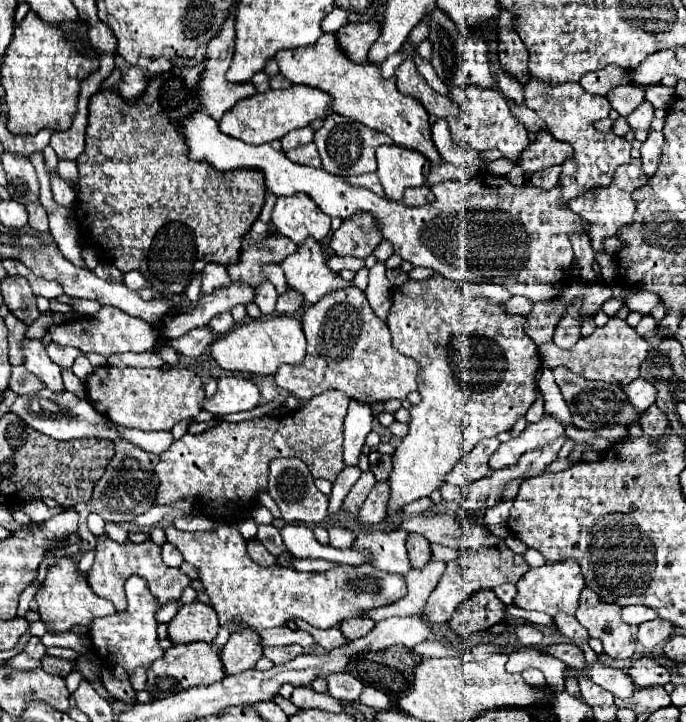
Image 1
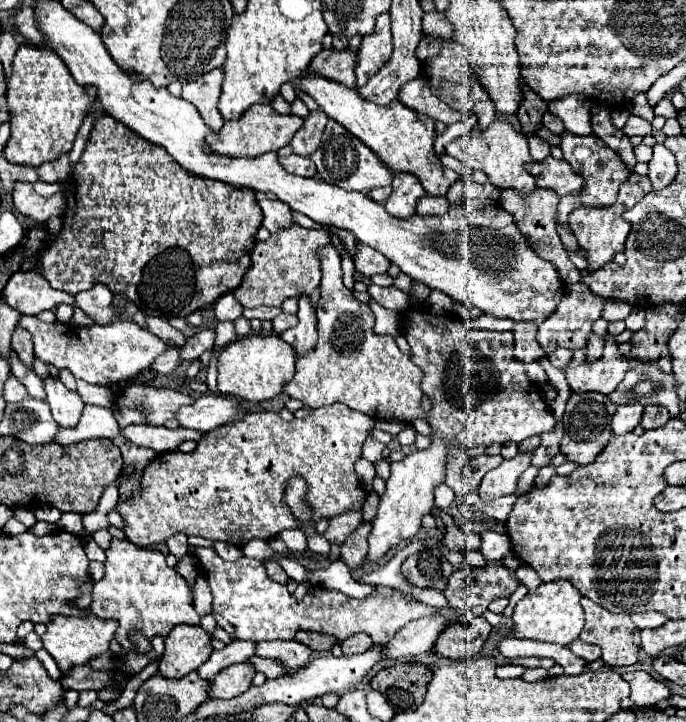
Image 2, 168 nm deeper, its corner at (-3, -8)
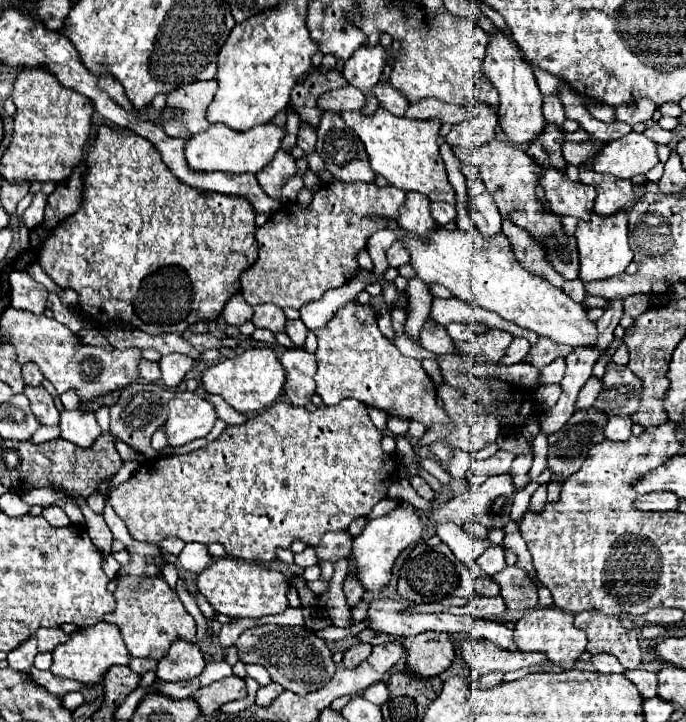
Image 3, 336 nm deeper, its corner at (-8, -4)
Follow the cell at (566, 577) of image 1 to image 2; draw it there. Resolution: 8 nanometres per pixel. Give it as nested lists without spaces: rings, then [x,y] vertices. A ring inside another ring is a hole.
[[[548,582],[540,584],[534,592],[528,592],[514,608],[512,614],[512,636],[514,638],[528,638],[528,640],[540,640],[540,642],[554,642],[560,646],[570,646],[570,642],[578,640],[582,626],[584,626],[584,614],[580,606],[580,594],[578,590],[566,582]]]

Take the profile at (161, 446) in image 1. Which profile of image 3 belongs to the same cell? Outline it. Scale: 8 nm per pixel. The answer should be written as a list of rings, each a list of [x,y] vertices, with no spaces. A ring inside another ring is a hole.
[[[41,426],[41,428],[31,436],[31,440],[33,440],[33,442],[47,442],[47,440],[59,438],[59,434],[61,434],[61,428],[59,428],[59,426]]]

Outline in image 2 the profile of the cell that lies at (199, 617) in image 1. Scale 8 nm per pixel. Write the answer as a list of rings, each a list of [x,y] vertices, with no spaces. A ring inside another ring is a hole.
[[[176,626],[166,638],[166,648],[158,664],[162,678],[184,678],[198,670],[212,654],[210,634],[200,626]]]

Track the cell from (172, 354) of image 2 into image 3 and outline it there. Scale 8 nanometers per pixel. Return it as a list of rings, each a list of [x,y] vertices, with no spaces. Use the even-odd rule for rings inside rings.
[[[143,360],[139,364],[139,376],[149,380],[149,382],[157,382],[161,378],[159,374],[159,362],[153,362],[153,360]]]

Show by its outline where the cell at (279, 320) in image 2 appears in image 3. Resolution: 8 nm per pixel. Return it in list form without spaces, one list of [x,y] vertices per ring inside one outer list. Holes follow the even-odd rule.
[[[287,320],[287,334],[297,346],[301,346],[307,336],[307,326],[301,320]]]

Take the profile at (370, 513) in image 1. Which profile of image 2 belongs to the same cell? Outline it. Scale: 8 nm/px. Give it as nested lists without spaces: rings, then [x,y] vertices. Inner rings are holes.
[[[362,524],[358,526],[348,540],[342,544],[342,562],[354,570],[360,568],[364,558],[366,558],[366,546],[368,546],[368,532],[370,532],[370,524]]]

